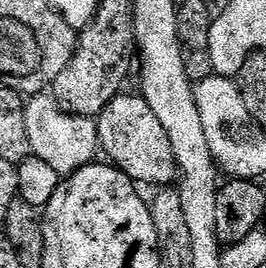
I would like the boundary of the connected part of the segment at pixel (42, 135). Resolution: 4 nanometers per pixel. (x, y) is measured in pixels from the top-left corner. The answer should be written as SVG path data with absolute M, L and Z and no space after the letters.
M41 93L27 100L24 108L26 113L26 131L30 133L32 155L42 158L61 177L67 177L73 171L82 169L87 163L97 158L100 146L100 133L95 118L86 115L72 115L64 110L56 100L55 94Z

